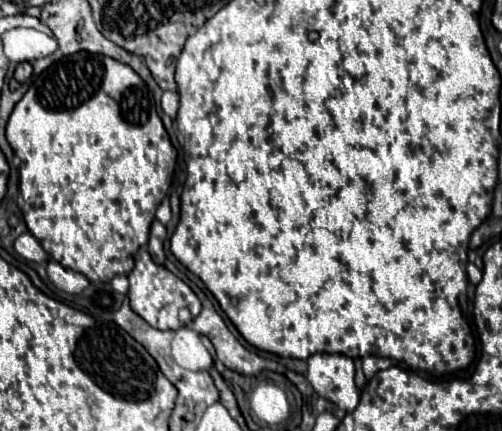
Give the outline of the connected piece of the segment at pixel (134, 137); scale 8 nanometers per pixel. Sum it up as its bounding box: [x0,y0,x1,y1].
[6,52,176,282]

